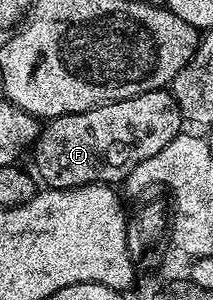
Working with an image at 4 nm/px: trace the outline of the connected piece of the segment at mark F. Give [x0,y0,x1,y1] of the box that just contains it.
[31,89,182,190]

